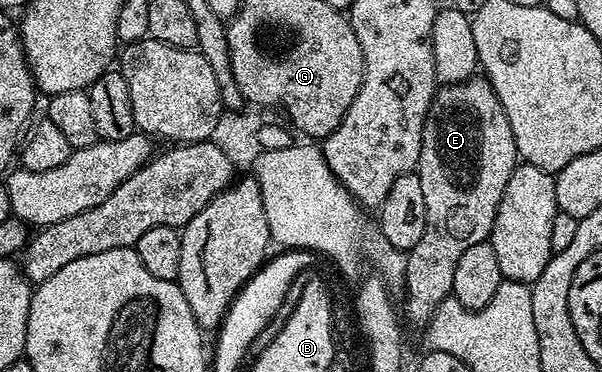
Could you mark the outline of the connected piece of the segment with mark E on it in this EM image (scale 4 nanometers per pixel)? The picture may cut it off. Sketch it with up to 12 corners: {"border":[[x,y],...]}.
{"border":[[489,79],[442,85],[405,310],[428,323],[519,164]]}

